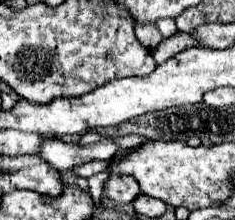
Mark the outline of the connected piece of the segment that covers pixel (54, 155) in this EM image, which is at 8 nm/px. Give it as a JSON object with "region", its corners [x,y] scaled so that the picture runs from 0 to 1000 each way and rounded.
{"region":[[[196,632],[196,650],[179,650],[179,686],[162,686],[170,723],[196,723],[196,741],[213,741],[213,759],[238,759],[247,777],[264,768],[298,768],[315,750],[391,732],[391,723],[434,723],[434,732],[468,732],[494,705],[502,668],[460,632],[409,659],[332,659],[332,650],[281,650],[264,632]]]}

